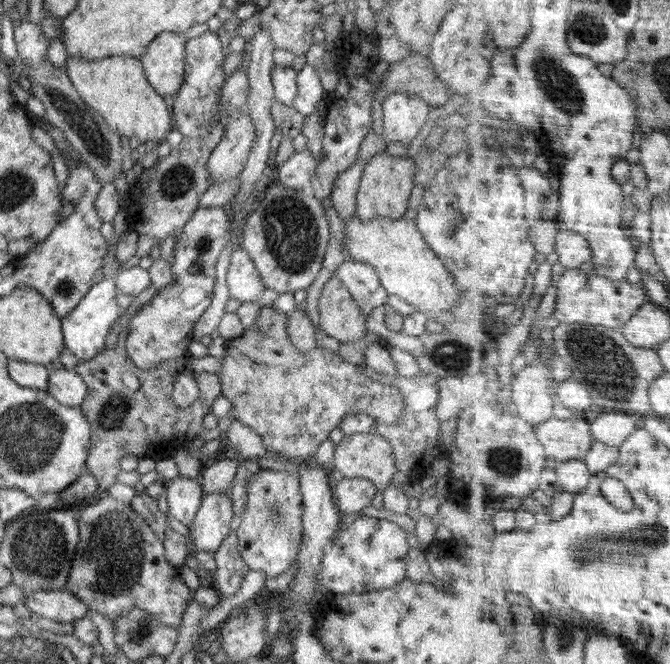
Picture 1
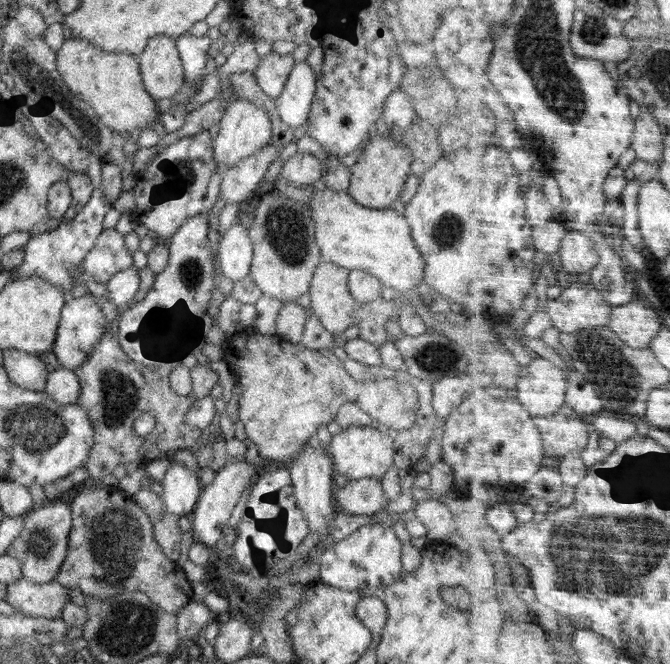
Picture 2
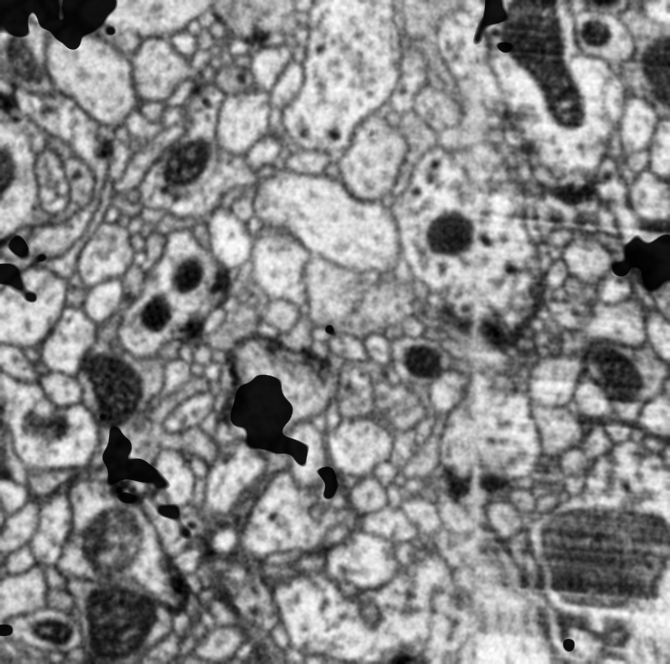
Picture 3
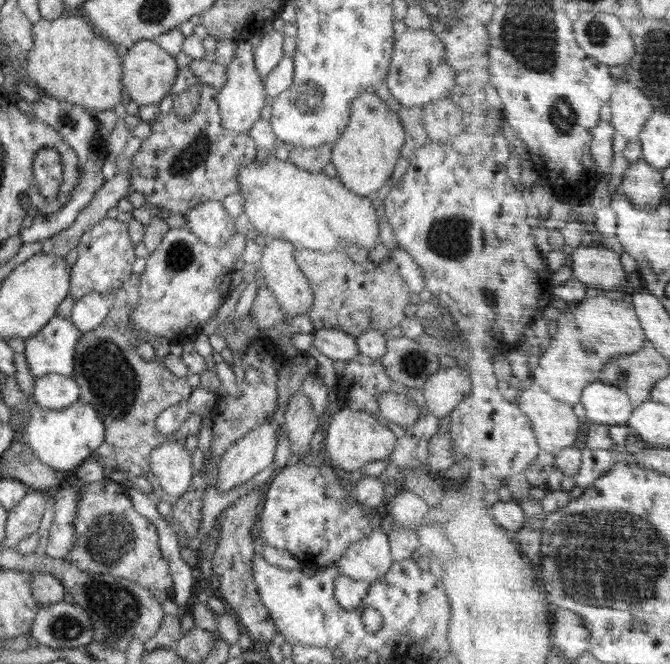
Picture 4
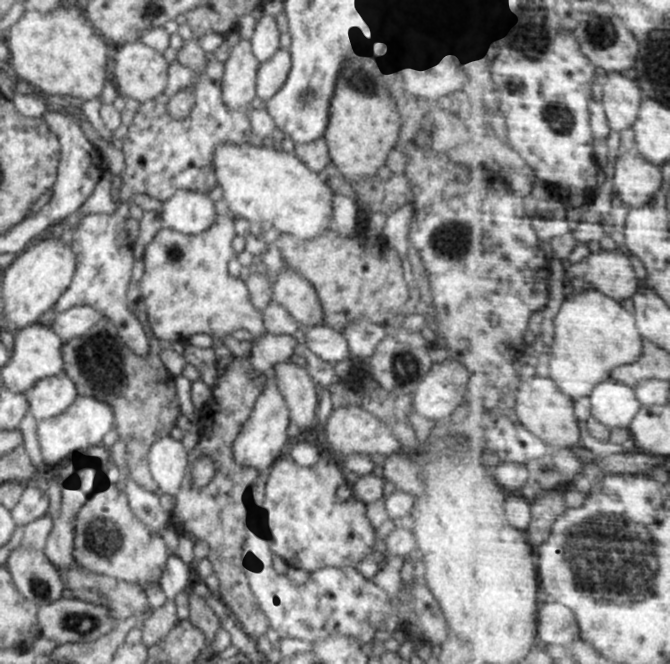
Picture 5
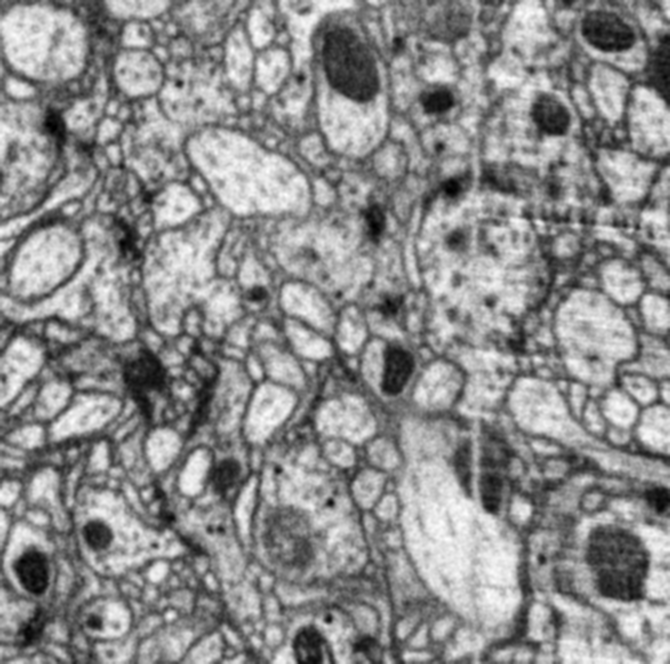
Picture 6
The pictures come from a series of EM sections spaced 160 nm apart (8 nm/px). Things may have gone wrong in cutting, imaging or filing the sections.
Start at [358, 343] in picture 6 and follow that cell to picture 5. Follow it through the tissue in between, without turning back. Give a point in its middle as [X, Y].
[363, 336]

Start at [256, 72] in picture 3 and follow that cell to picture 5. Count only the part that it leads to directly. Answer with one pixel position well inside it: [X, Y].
[265, 42]

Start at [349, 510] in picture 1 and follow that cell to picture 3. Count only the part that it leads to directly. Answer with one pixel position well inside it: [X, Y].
[368, 496]

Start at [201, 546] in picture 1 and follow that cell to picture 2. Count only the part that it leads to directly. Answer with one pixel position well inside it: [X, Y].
[218, 500]

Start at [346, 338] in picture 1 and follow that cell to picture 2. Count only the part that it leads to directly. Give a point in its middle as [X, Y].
[330, 300]

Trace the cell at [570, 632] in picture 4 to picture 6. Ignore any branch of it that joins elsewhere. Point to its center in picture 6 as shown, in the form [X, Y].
[542, 626]

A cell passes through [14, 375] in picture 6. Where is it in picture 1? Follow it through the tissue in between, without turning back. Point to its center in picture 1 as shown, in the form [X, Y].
[85, 331]

